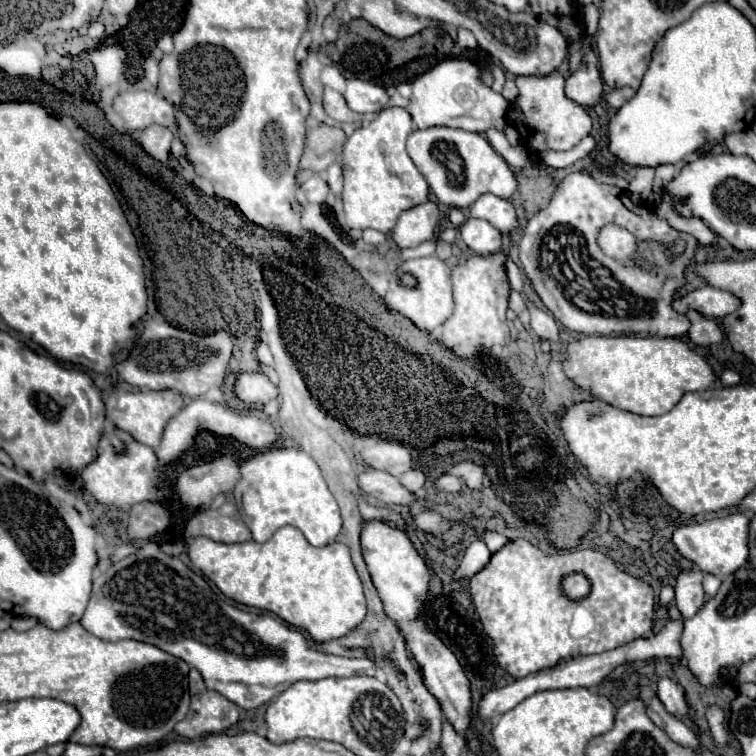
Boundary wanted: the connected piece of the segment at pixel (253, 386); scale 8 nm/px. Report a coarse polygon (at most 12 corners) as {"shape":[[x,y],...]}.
{"shape":[[262,372],[238,374],[234,392],[246,404],[278,396]]}

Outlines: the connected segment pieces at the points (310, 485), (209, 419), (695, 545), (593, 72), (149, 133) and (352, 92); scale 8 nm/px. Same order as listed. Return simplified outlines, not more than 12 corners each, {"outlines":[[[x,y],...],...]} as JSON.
{"outlines":[[[300,448],[242,464],[234,488],[256,542],[282,526],[330,544],[342,518]],[[208,398],[190,400],[166,430],[162,464],[192,446],[200,430],[250,448],[278,440],[268,418]],[[746,514],[680,526],[672,540],[724,578],[748,560]],[[594,46],[566,80],[566,94],[584,108],[602,100]],[[164,126],[140,132],[140,146],[158,162],[166,162],[174,134]],[[346,80],[344,100],[352,112],[380,112],[384,88]]]}

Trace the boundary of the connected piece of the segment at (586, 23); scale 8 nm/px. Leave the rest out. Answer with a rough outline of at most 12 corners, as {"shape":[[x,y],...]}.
{"shape":[[586,6],[582,12],[582,26],[588,36],[596,34],[598,8]]}

